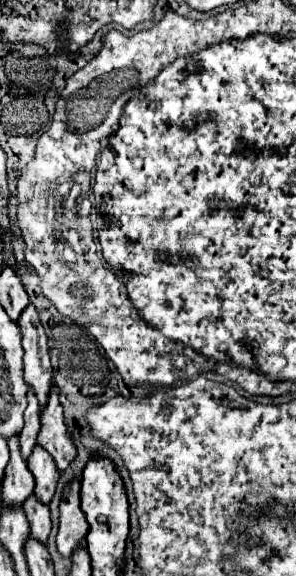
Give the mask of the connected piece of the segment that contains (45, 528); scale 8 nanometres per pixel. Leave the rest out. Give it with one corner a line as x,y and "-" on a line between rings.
33,495
25,503
25,515
31,527
31,537
37,539
39,543
47,545
47,537
51,533
51,517
49,517
49,507
43,507

